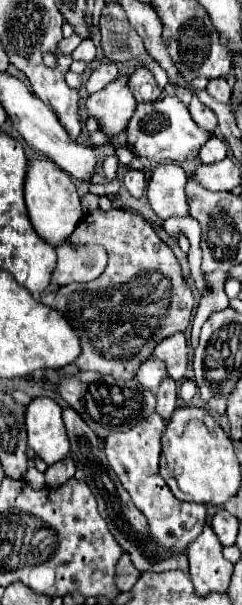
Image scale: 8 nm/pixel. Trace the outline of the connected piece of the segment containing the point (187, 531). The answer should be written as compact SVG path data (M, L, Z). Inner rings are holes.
M152 413L146 423L132 427L130 431L118 431L108 435L104 443L104 453L108 457L110 467L116 471L118 479L130 493L134 505L144 513L148 521L148 537L156 543L160 551L170 551L176 555L184 555L190 543L202 533L208 515L206 507L200 503L178 501L172 491L168 491L166 481L160 477L160 453L162 453L162 433L166 429L166 421Z

